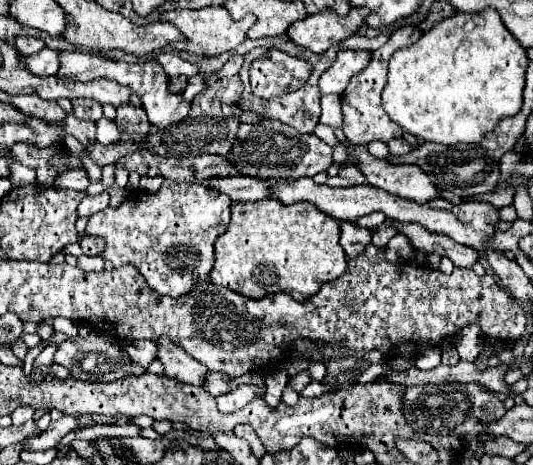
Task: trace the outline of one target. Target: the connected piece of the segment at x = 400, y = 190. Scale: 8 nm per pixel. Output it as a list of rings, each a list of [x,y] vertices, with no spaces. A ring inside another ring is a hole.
[[[346,143],[346,147],[348,153],[360,161],[360,171],[366,175],[370,185],[380,187],[388,193],[396,193],[400,197],[408,197],[416,203],[428,203],[440,197],[442,191],[416,165],[392,165],[384,159],[376,159],[368,153],[366,145]]]

